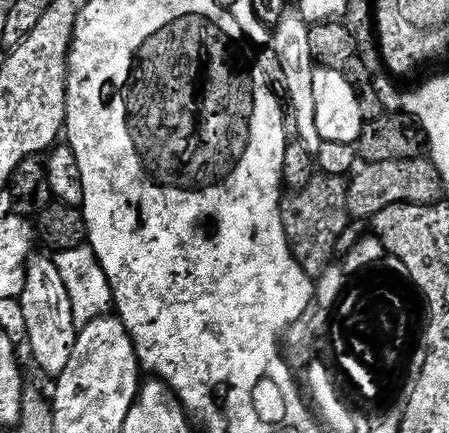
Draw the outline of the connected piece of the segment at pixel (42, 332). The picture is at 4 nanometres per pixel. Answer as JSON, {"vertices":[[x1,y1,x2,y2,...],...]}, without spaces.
{"vertices":[[37,255,29,263,28,278,24,283,24,293,18,297,20,316,24,319,24,328,28,331,28,344,32,347,32,356,36,364,51,378,59,378,71,364,74,346,78,335,78,326,74,322,74,310,66,282,58,274,55,259]]}

